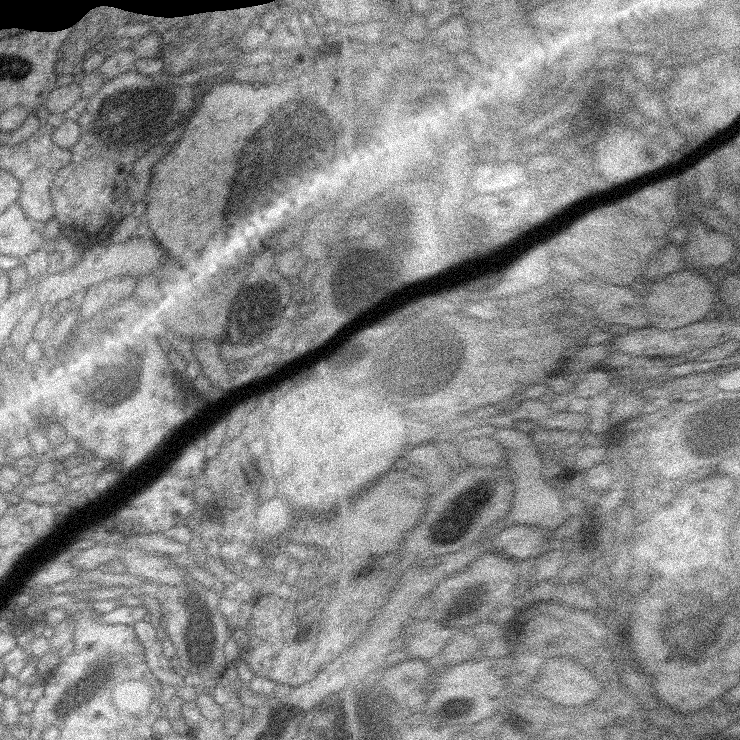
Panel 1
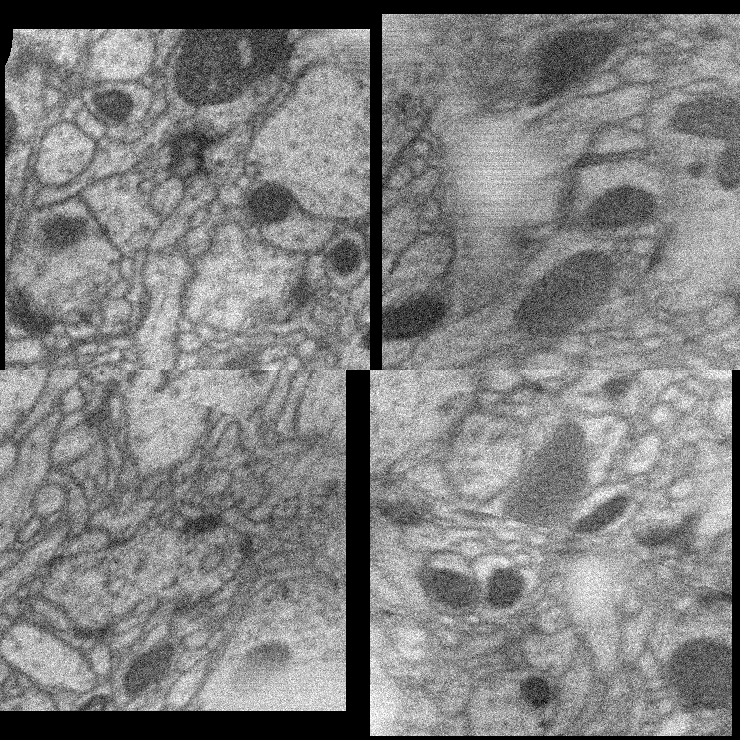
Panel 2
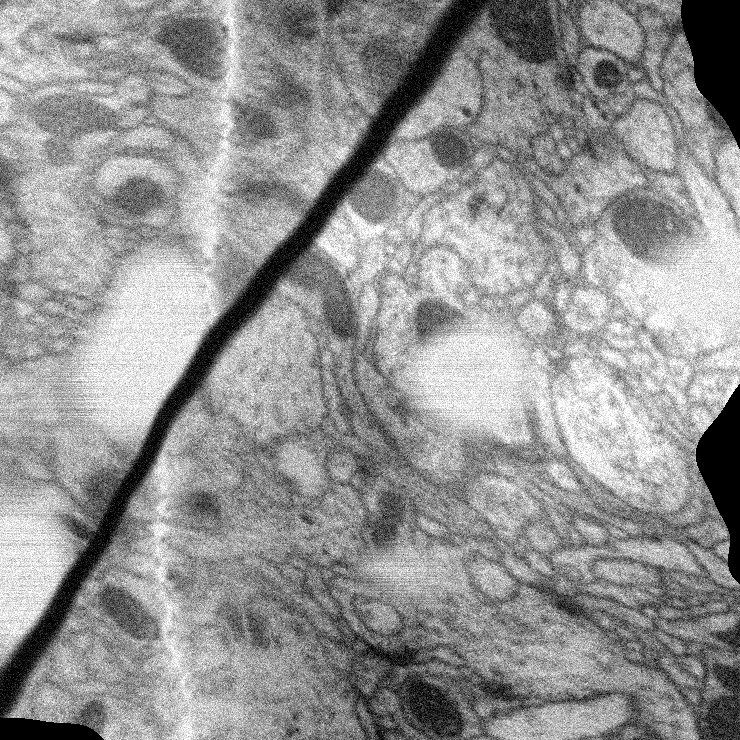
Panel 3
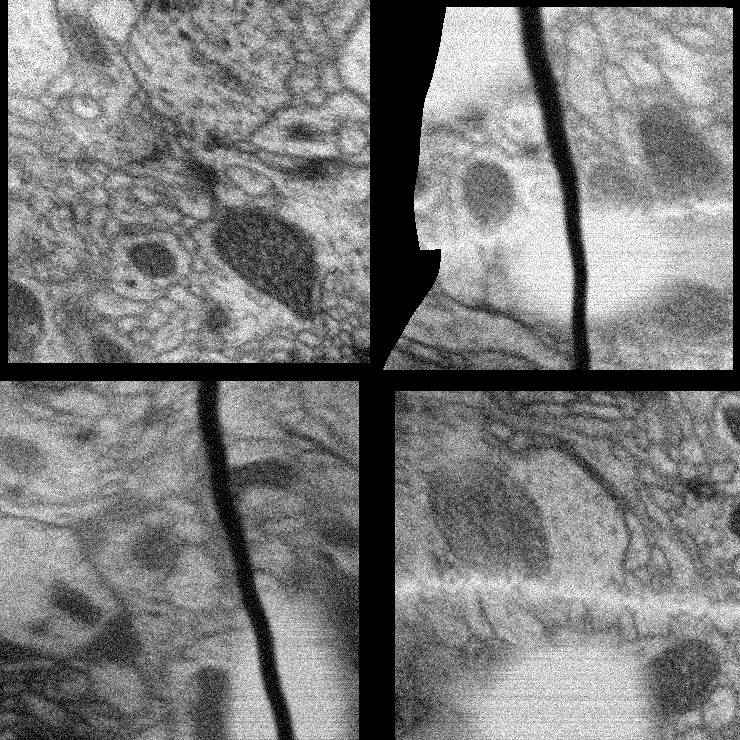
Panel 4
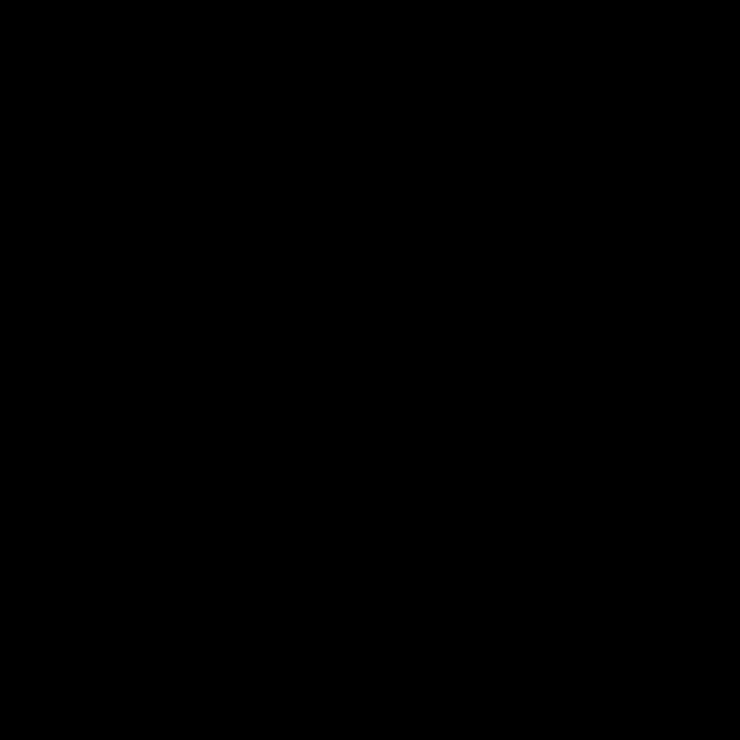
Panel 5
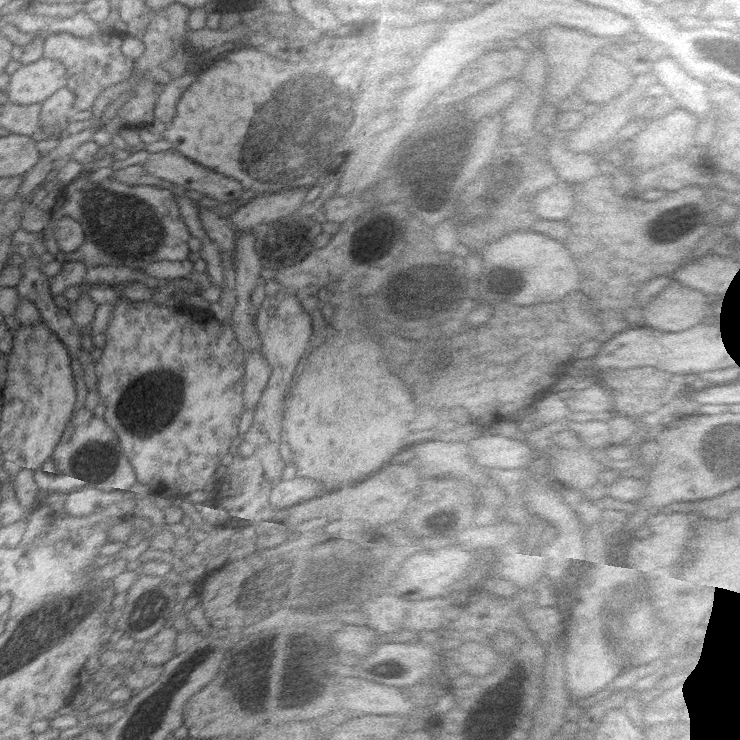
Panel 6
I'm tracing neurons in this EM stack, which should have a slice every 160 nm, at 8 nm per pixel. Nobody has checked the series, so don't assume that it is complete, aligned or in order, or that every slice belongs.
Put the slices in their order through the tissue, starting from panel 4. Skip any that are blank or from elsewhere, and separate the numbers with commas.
4, 6, 1, 3, 2

